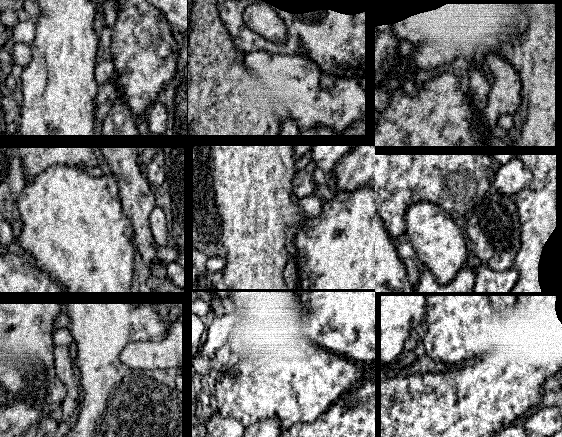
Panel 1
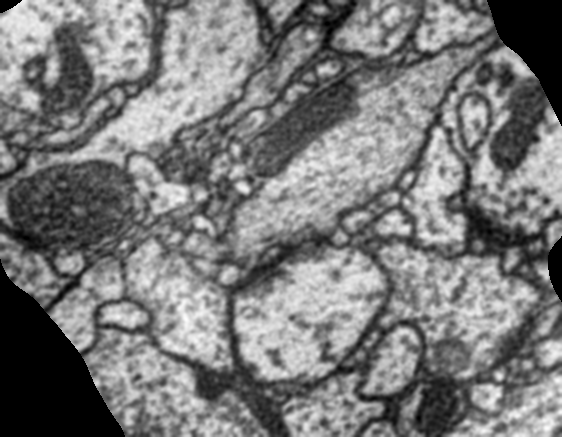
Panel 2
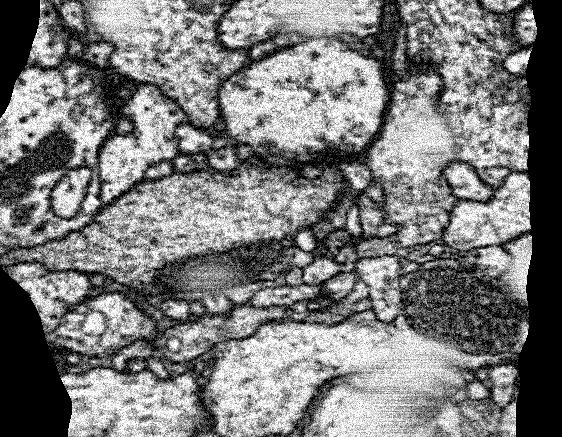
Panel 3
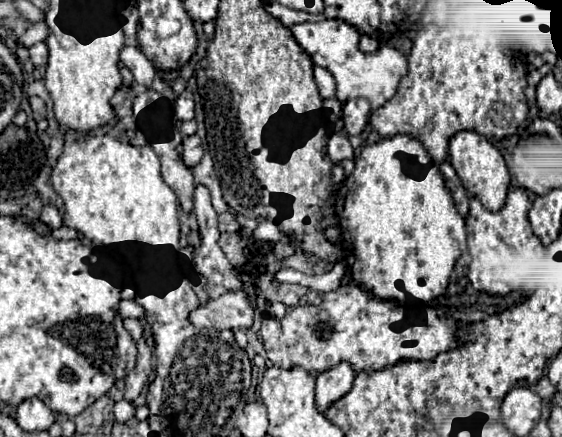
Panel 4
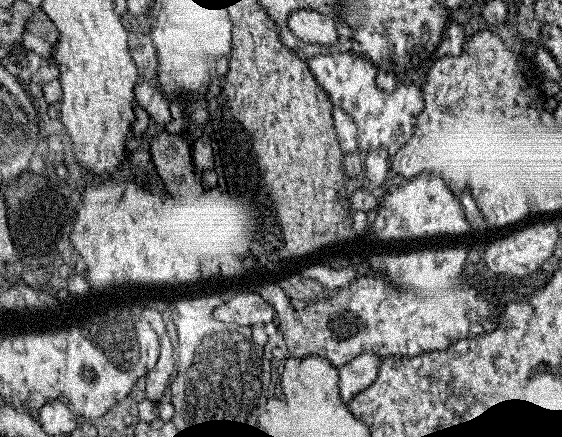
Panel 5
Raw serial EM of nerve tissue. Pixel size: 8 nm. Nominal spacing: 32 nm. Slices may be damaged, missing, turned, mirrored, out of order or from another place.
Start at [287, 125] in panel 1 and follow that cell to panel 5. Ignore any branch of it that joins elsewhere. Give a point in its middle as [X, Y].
[352, 164]

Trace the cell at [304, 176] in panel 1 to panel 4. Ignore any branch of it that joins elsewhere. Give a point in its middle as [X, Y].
[339, 149]

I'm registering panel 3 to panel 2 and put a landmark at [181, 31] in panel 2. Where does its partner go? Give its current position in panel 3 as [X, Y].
[284, 410]

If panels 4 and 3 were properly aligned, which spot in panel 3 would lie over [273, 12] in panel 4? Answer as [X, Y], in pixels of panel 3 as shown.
[88, 217]

